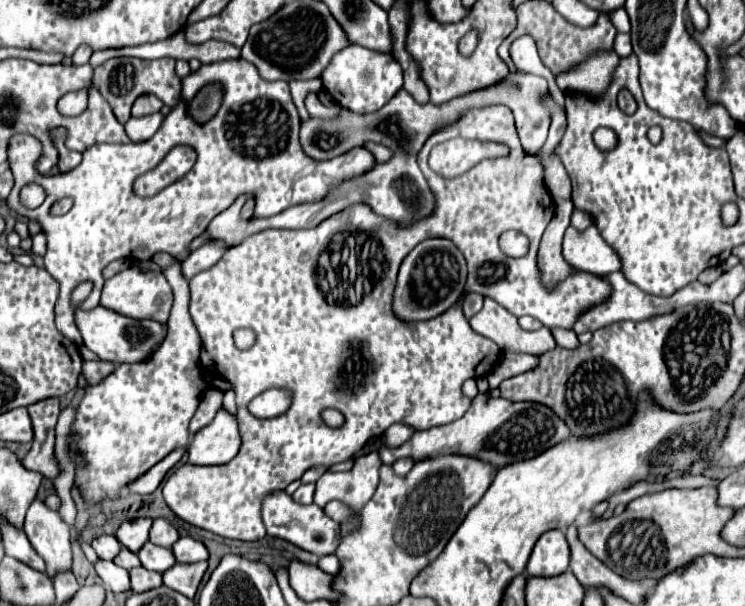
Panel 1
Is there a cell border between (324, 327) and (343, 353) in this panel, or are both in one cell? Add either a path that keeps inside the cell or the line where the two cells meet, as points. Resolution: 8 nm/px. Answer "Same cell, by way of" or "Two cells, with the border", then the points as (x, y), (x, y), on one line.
Same cell, by way of (332, 343)

